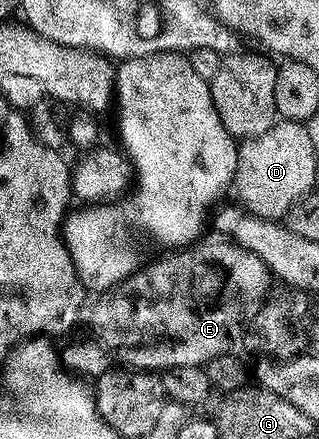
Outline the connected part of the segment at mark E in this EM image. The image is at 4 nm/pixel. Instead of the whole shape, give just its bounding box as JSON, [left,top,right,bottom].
[91,239,273,371]

